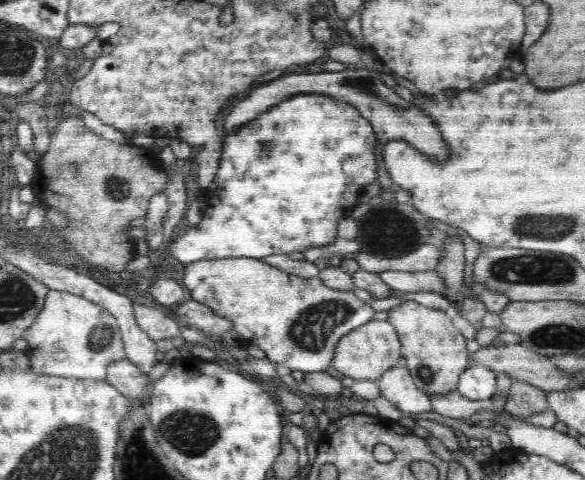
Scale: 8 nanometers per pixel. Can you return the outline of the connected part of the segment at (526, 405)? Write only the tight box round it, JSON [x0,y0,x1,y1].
[504,379,550,419]

